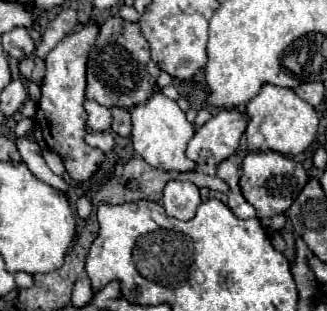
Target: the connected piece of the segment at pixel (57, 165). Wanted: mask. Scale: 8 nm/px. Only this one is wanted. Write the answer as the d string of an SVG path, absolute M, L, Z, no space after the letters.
M44 148L42 151L42 157L45 160L45 163L57 176L63 176L63 172L65 172L65 168L63 168L63 164L61 164L61 158L57 158L54 152L51 152L48 148Z

